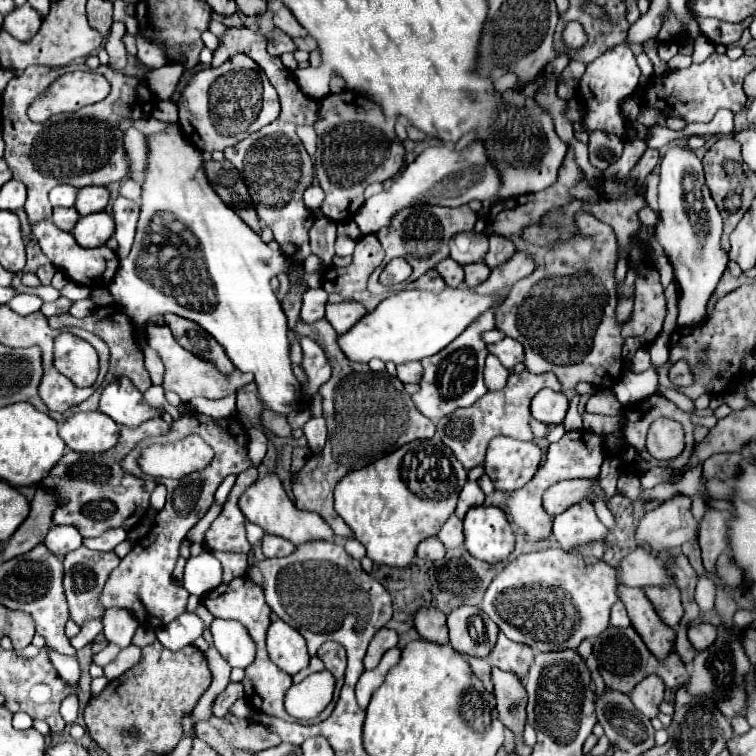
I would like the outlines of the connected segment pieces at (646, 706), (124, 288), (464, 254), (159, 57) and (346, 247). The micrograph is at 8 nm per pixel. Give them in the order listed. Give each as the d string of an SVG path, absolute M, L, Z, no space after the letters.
M654 674L646 676L640 684L634 686L630 700L646 718L656 718L658 704L664 700L664 682Z
M170 124L166 132L152 134L150 164L142 184L142 206L134 246L110 282L110 294L136 326L158 314L178 314L202 326L230 356L232 364L254 374L258 398L266 410L274 414L290 414L300 404L300 382L292 372L290 330L284 310L270 288L272 276L292 272L296 266L282 254L270 250L256 232L252 232L240 216L230 210L206 182L200 150L184 140L178 124Z
M460 232L450 238L450 258L458 264L480 262L488 252L488 238L486 234L478 232Z
M136 36L138 46L138 60L142 64L166 64L166 52L162 52L160 44L154 44L152 40L146 40L144 36Z
M338 236L336 238L336 256L348 256L354 252L354 246L356 246L356 240L350 238L350 236Z

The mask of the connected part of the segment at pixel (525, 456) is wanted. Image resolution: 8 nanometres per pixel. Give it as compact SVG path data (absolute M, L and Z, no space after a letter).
M496 436L488 446L484 468L496 490L512 492L532 480L540 460L542 452L534 442Z

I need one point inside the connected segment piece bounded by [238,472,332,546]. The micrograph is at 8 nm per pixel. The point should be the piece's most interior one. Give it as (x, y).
(265, 503)

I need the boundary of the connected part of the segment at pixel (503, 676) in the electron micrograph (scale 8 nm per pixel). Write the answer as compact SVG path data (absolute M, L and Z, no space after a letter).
M492 668L496 710L502 724L514 734L522 734L526 722L526 690L512 672Z

